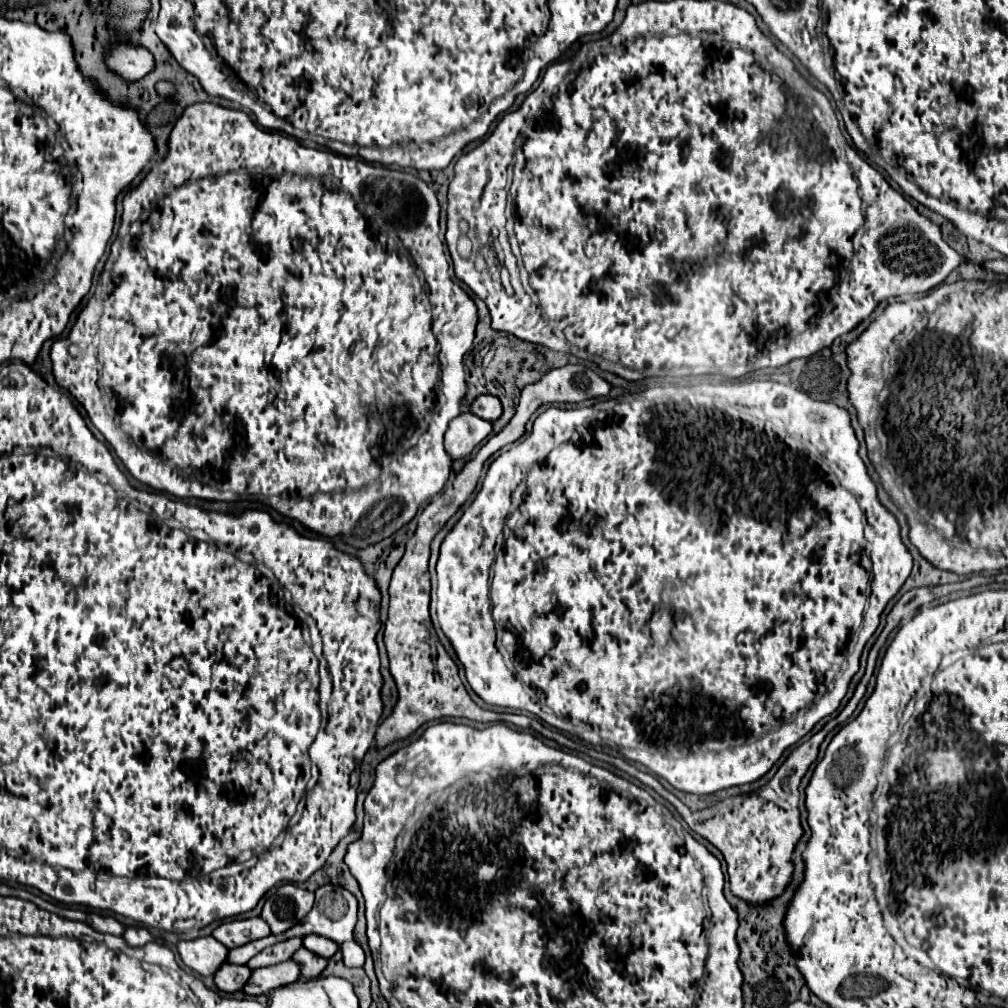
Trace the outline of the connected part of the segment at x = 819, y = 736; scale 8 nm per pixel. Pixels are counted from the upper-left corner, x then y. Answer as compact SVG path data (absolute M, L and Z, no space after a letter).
M892 609L888 615L887 624L879 635L878 639L871 648L865 674L858 683L852 698L849 700L843 710L833 719L828 721L818 733L814 733L806 743L798 745L790 757L780 765L780 769L776 771L776 775L758 791L750 793L750 795L736 795L736 797L728 797L708 809L702 811L690 811L676 795L672 795L670 791L666 791L662 787L662 783L648 775L638 771L634 765L630 765L626 759L622 757L612 757L612 755L604 755L602 761L614 765L616 769L628 773L630 777L642 781L644 785L652 787L654 791L658 791L664 799L668 799L676 811L682 815L682 819L688 823L688 827L702 835L704 839L708 839L714 847L718 847L726 859L728 865L728 875L730 875L730 889L736 897L746 899L748 903L766 903L768 899L774 899L776 895L780 895L784 891L784 887L788 885L790 877L792 877L792 863L790 863L790 853L794 851L796 841L802 835L802 827L800 827L800 811L798 811L798 773L804 775L804 771L808 771L808 767L816 761L818 757L818 749L824 741L824 737L830 733L836 726L844 724L852 715L858 703L866 692L868 682L876 669L876 661L881 647L886 643L887 637L894 627L889 627L888 623L892 621L900 621L900 613L898 609Z

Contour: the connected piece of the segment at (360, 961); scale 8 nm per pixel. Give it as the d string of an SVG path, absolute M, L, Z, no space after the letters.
M356 941L342 943L340 951L342 951L346 967L362 967L364 965L364 951L362 951L362 947Z

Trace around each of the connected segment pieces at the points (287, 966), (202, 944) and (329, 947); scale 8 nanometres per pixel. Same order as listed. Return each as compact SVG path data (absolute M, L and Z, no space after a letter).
M284 961L280 965L254 969L242 991L246 995L266 995L272 989L294 983L298 977L300 977L300 967L294 961Z
M200 937L192 941L180 941L178 953L186 967L204 977L210 977L226 961L228 949L214 937Z
M308 935L308 937L302 937L302 945L304 945L308 951L312 951L312 953L324 957L324 959L330 959L330 957L338 951L338 945L332 943L330 939L322 937L322 935Z

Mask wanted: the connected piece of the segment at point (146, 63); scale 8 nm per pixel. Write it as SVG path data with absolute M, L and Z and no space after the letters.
M116 45L106 61L112 71L120 73L128 81L142 79L148 71L152 71L152 55L144 47Z

